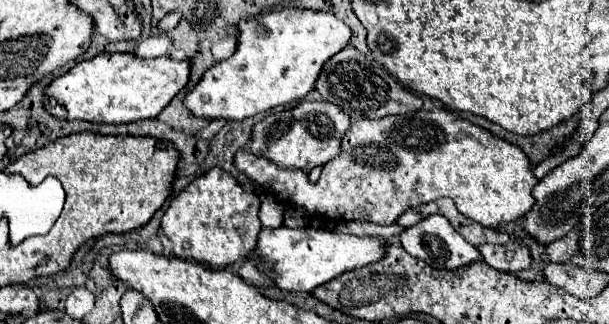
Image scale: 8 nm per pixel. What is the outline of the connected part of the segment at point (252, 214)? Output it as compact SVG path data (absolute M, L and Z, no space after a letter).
M214 167L172 199L162 217L162 231L172 241L176 257L210 267L226 267L246 259L254 251L262 229L258 209L260 201L256 193L244 191L230 173Z

